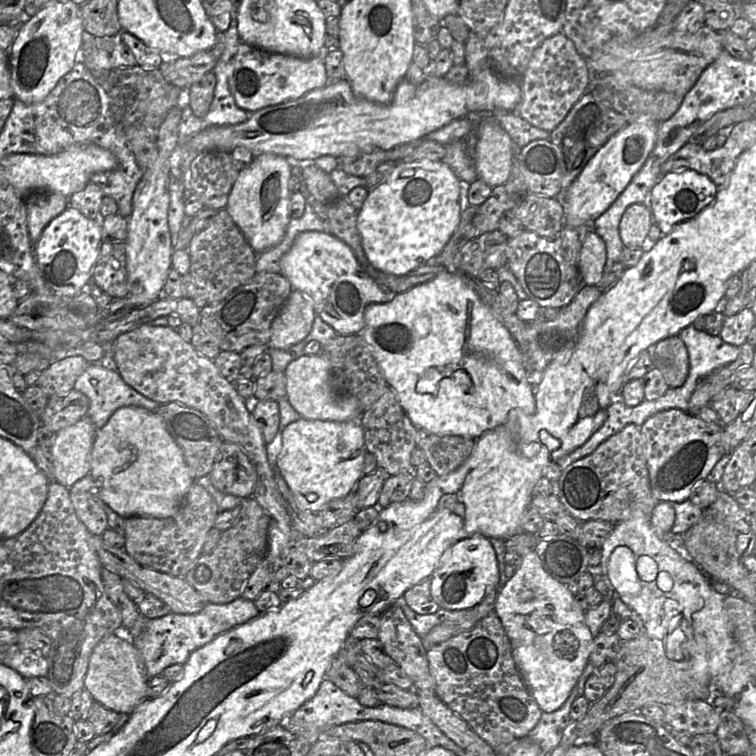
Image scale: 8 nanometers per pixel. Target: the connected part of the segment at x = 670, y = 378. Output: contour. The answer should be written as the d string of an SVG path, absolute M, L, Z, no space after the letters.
M670 336L652 346L654 367L658 368L670 388L682 386L689 372L687 348L678 336Z

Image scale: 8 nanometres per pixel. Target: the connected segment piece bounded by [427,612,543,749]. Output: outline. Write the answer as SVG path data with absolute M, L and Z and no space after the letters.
M492 612L479 620L471 629L443 641L427 650L435 694L493 749L526 737L536 727L542 710L531 696L512 656L510 640L500 618Z

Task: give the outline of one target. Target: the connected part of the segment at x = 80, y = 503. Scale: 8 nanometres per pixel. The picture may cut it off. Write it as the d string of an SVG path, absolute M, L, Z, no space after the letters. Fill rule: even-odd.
M91 475L78 480L69 489L70 499L79 520L93 535L101 536L108 529L105 502Z

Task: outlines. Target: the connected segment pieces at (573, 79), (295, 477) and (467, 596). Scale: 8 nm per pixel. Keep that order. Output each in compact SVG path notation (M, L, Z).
M562 32L545 39L533 52L521 79L521 101L512 112L531 125L551 132L567 116L573 105L589 90L591 70L574 43Z
M300 418L282 431L276 471L284 478L301 511L317 513L324 504L346 497L363 474L366 454L362 421L345 422Z
M474 534L461 539L445 550L439 566L431 576L431 595L440 608L470 609L493 590L497 590L500 574L495 550L489 538Z

